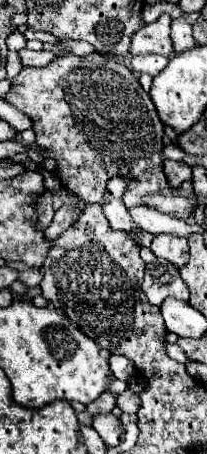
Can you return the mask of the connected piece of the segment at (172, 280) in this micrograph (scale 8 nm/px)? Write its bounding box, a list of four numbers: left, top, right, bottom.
[141,259,189,305]

